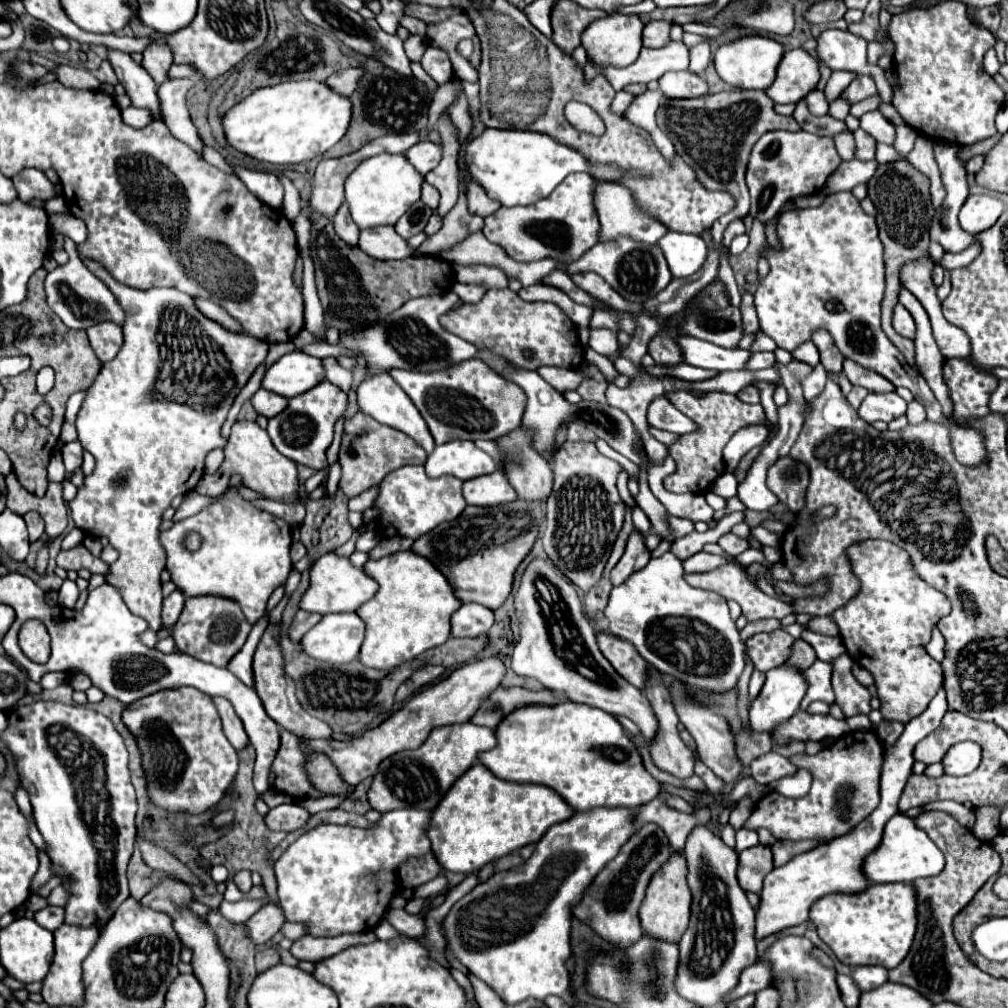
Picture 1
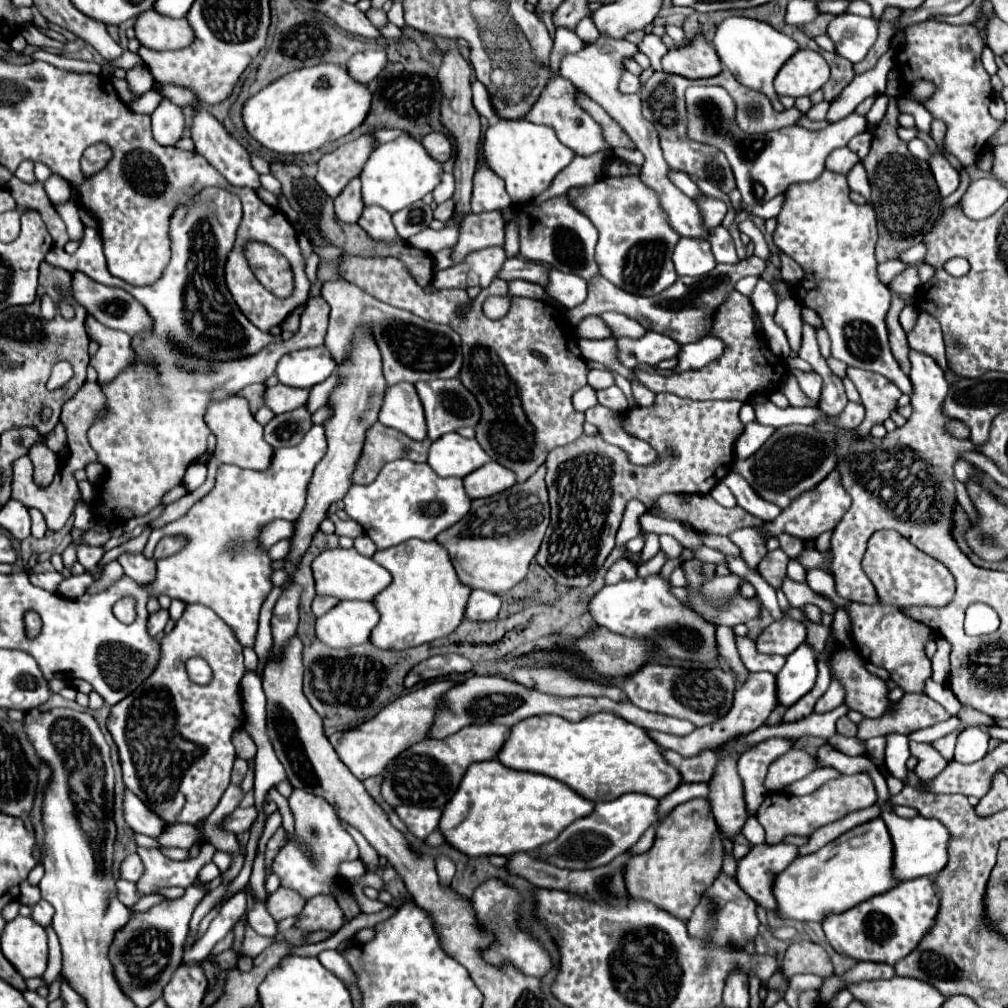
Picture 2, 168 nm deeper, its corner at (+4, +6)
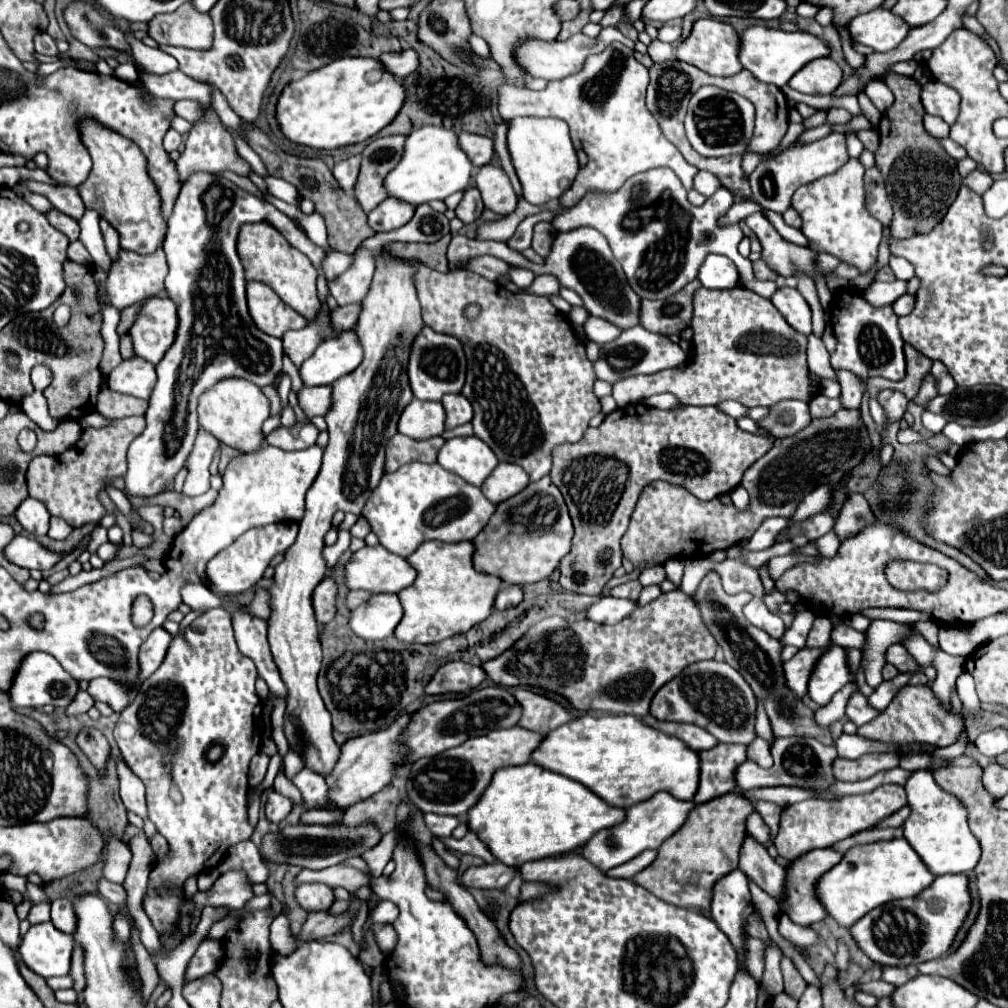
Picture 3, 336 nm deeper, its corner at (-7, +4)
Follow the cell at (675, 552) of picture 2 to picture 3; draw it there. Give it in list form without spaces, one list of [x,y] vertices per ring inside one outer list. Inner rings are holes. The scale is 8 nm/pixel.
[[[670,559],[670,561],[664,565],[664,569],[666,569],[666,579],[672,581],[674,587],[680,589],[680,577],[682,577],[682,573],[684,573],[684,561],[682,561],[682,559]]]

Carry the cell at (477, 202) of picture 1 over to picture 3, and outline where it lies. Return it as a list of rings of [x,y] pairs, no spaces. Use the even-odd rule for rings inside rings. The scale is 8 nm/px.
[[[494,165],[480,167],[476,171],[474,181],[482,193],[482,201],[486,209],[500,215],[508,215],[516,209],[516,193],[510,185],[508,175],[500,167]]]

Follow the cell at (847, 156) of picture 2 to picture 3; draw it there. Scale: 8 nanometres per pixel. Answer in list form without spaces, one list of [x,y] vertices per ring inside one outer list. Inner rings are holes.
[[[848,133],[846,135],[846,145],[848,145],[848,153],[850,153],[850,157],[858,157],[860,153],[862,153],[862,149],[864,149],[864,145],[860,143],[860,139],[856,137],[856,133]]]

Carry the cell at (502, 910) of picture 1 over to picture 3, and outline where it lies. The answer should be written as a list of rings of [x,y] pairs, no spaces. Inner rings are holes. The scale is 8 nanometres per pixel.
[[[656,793],[652,799],[642,801],[638,805],[632,805],[626,813],[626,821],[612,827],[612,829],[604,829],[600,833],[596,833],[584,847],[580,847],[578,851],[582,851],[582,857],[586,857],[592,865],[596,865],[600,871],[608,871],[612,867],[618,867],[630,859],[634,859],[636,855],[640,855],[646,849],[658,849],[670,835],[674,835],[686,821],[688,813],[694,809],[692,801],[682,801],[672,797],[670,793]]]

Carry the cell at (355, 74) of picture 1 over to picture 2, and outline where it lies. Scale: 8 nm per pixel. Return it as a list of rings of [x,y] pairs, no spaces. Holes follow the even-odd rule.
[[[363,51],[355,53],[345,67],[353,81],[369,83],[381,73],[381,69],[385,67],[385,59],[385,51]]]

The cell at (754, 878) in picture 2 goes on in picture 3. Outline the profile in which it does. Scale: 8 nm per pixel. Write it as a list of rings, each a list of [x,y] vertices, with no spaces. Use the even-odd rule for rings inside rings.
[[[814,849],[792,863],[792,867],[788,869],[786,903],[788,917],[794,923],[812,925],[828,917],[828,911],[816,897],[816,881],[820,881],[820,877],[828,873],[832,865],[840,863],[842,857],[844,853],[836,849]]]

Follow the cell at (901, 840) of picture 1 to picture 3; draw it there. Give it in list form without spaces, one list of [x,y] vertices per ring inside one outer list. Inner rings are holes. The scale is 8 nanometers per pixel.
[[[914,771],[904,785],[910,807],[910,815],[904,823],[904,839],[934,875],[970,873],[976,867],[982,849],[968,827],[968,809],[956,795],[938,787],[940,785],[936,785],[930,771]]]

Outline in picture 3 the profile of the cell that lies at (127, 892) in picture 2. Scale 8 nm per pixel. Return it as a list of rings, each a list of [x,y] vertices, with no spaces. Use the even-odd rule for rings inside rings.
[[[104,877],[96,883],[96,889],[98,893],[108,901],[108,903],[114,903],[114,905],[126,905],[126,891],[122,885],[114,885],[110,881],[106,881]]]

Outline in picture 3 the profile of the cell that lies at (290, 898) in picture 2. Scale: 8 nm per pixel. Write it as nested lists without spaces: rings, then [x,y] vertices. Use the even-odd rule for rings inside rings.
[[[302,883],[296,889],[298,903],[310,913],[310,911],[324,911],[330,909],[334,903],[334,891],[332,887],[324,883]]]

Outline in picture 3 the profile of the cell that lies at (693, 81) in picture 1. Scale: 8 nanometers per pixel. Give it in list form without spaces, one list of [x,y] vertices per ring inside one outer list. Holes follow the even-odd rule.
[[[714,17],[698,19],[694,23],[690,35],[682,43],[678,43],[678,59],[692,63],[710,75],[722,75],[724,77],[724,75],[740,73],[744,67],[740,65],[738,53],[740,53],[740,35],[734,31],[734,27],[730,23],[718,21]]]

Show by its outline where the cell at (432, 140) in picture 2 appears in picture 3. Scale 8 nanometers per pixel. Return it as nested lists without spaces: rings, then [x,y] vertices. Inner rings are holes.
[[[460,133],[458,139],[460,139],[460,147],[466,151],[466,155],[474,163],[474,167],[484,167],[484,165],[492,163],[492,159],[496,155],[492,137],[484,137],[484,135],[476,135],[476,133]]]

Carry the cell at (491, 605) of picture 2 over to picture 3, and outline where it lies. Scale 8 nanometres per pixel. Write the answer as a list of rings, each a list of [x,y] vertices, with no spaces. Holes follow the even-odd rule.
[[[504,585],[500,589],[500,593],[498,593],[498,597],[496,597],[496,605],[494,607],[500,609],[500,611],[510,609],[510,607],[518,605],[522,601],[522,597],[524,597],[524,591],[522,591],[520,585]]]

